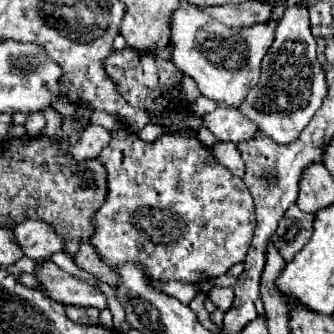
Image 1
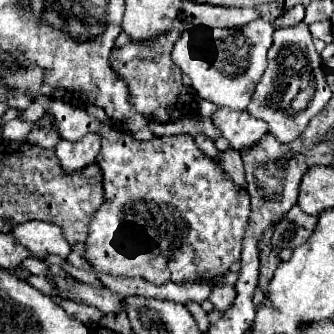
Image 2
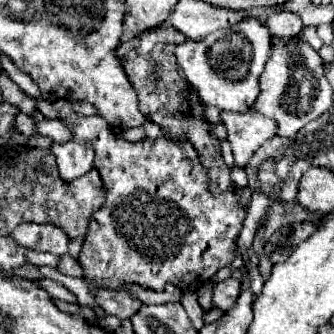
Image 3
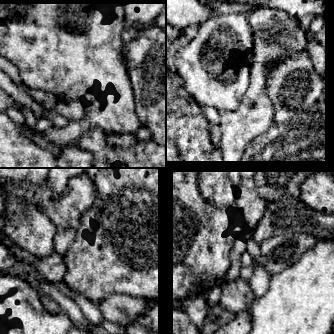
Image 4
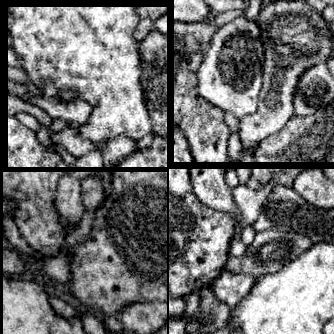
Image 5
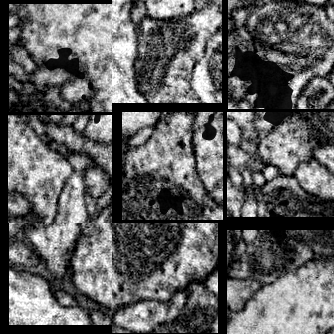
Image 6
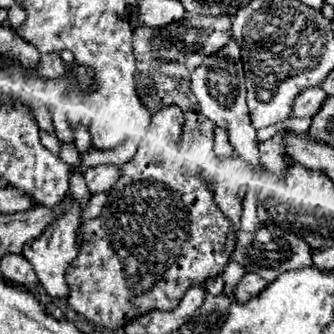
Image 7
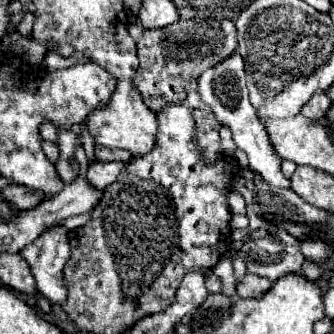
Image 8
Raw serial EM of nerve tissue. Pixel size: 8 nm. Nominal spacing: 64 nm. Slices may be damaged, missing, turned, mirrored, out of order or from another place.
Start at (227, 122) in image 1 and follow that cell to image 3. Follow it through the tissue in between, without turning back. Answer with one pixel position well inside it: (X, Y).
(247, 133)

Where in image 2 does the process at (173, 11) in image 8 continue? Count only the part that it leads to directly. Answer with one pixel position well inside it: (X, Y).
(203, 16)

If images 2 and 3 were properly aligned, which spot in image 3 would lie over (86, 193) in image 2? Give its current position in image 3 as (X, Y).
(86, 193)

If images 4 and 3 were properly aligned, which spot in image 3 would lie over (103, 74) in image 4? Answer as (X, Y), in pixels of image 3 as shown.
(105, 70)

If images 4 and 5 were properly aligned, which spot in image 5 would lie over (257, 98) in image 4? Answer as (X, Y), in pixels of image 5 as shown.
(273, 98)

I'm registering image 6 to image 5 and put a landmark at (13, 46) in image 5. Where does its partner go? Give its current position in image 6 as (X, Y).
(15, 43)

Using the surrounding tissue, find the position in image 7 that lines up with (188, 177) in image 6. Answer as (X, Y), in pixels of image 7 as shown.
(183, 181)

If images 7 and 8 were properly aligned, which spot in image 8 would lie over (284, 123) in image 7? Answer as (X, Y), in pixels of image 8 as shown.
(288, 125)

